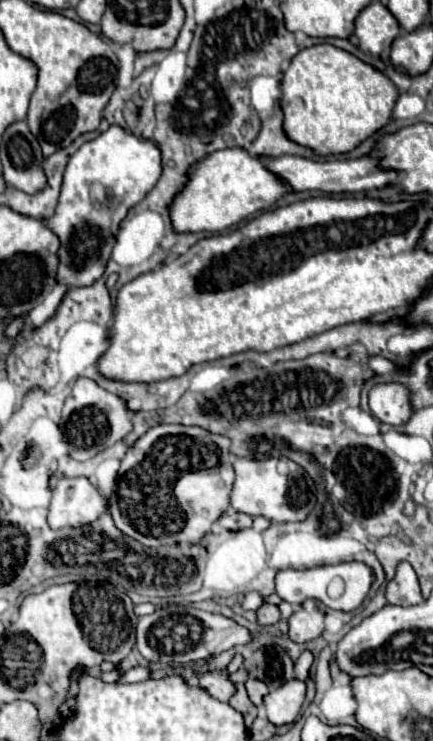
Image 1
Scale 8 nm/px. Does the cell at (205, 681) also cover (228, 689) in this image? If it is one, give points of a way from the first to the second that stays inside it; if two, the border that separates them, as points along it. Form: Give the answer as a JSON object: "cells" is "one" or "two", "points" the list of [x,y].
{"cells":"one","points":[[217,681]]}

